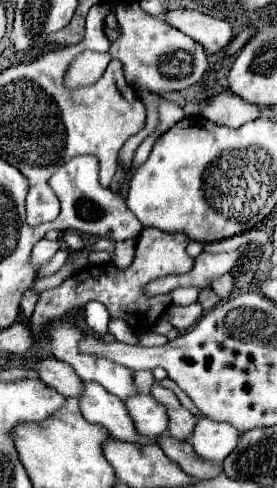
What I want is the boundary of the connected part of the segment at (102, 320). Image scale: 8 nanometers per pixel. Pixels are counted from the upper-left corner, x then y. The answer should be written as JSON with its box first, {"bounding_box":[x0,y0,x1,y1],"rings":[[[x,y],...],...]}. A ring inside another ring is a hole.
{"bounding_box":[84,301,110,335],"rings":[[[90,301],[84,309],[84,319],[86,319],[86,325],[88,329],[92,329],[94,333],[98,335],[108,335],[108,321],[110,321],[110,315],[106,311],[106,307],[102,303],[96,303],[96,301]]]}

